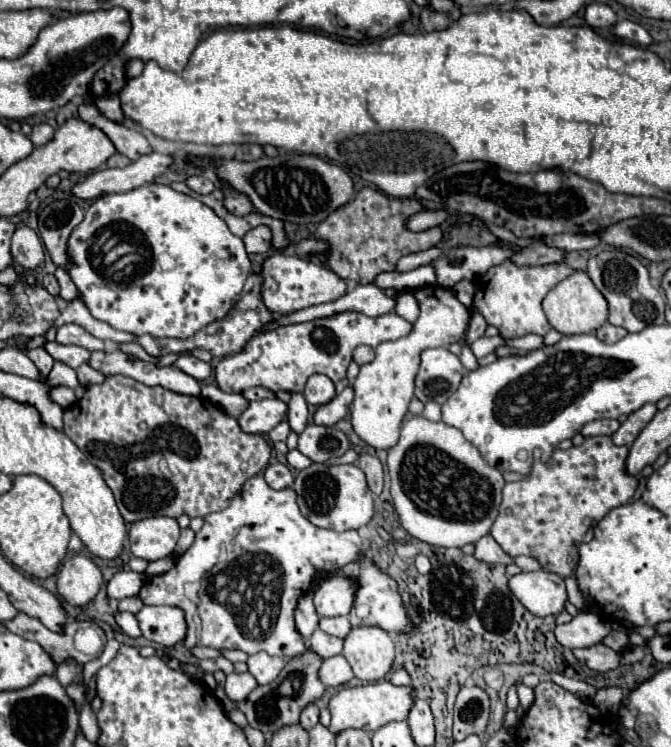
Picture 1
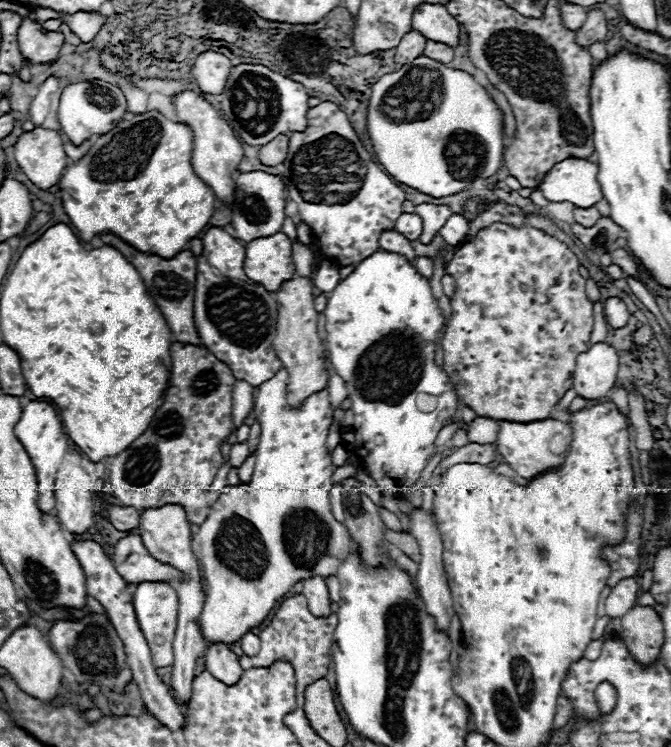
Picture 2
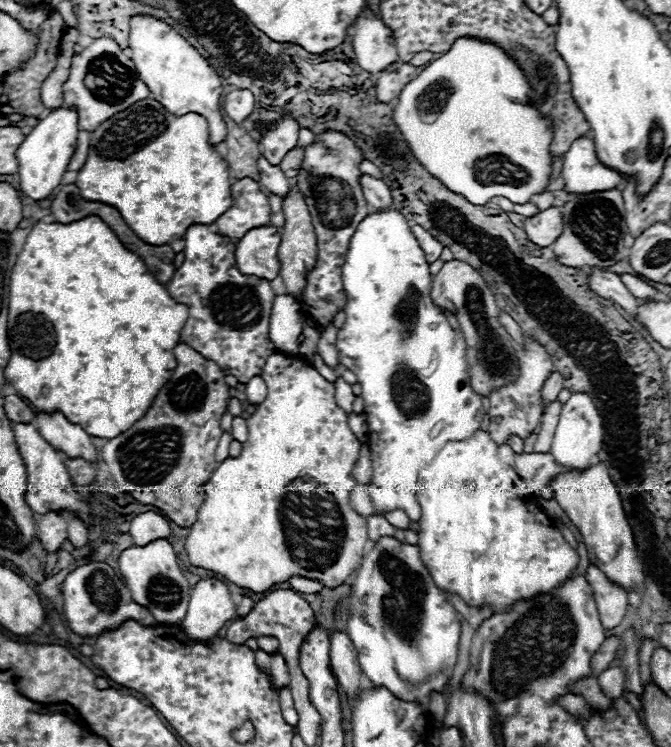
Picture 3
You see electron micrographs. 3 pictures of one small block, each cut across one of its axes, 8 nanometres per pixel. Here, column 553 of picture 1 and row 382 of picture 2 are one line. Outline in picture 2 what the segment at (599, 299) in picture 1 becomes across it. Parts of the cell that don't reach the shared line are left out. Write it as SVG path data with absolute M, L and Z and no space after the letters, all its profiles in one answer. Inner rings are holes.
M290 278L276 292L278 302L278 326L274 338L274 352L282 366L288 368L288 402L300 404L312 392L322 390L328 384L328 372L324 370L324 346L316 330L318 312L314 310L314 282L312 278Z

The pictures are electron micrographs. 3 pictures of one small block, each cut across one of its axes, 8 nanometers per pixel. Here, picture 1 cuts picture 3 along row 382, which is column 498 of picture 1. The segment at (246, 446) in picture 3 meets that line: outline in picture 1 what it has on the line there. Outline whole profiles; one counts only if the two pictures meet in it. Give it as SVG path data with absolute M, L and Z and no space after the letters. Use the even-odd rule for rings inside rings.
M508 260L506 264L494 266L482 278L478 278L472 308L484 316L486 324L496 326L502 338L518 338L530 332L546 336L552 326L542 310L542 300L560 280L568 278L572 272L574 268L570 268L566 262L546 266L516 266Z

